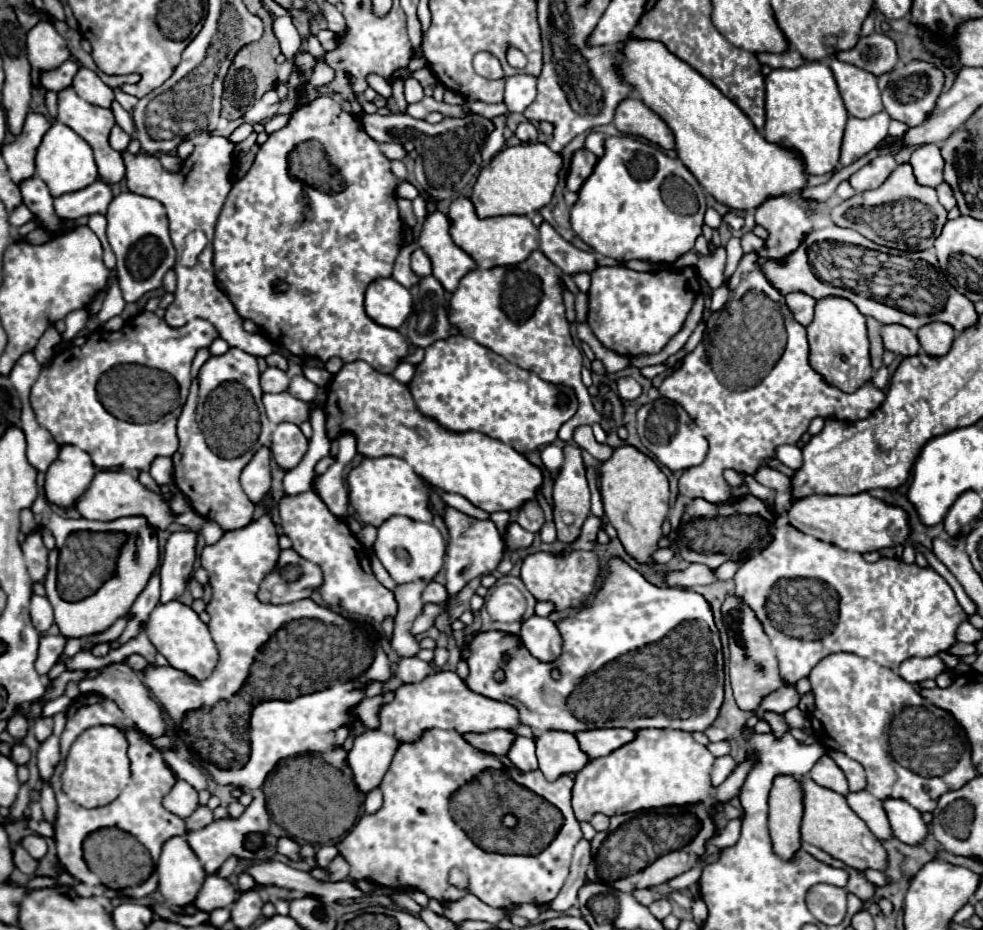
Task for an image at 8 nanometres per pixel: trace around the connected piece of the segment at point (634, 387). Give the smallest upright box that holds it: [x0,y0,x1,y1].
[618,377,642,401]

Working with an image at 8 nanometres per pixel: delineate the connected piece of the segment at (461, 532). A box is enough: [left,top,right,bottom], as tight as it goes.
[444,507,534,603]

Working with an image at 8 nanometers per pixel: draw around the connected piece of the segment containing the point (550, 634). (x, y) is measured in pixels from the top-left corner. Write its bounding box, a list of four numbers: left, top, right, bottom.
[520,615,562,661]

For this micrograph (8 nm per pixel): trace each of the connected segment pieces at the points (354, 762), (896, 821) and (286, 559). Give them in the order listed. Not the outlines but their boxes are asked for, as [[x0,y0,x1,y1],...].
[[348,731,396,793],[884,799,928,845],[258,549,320,603]]

